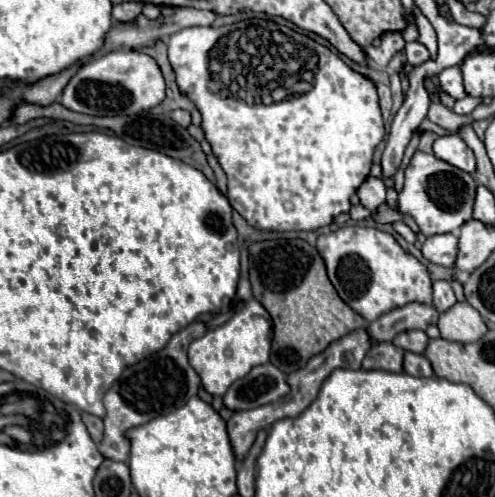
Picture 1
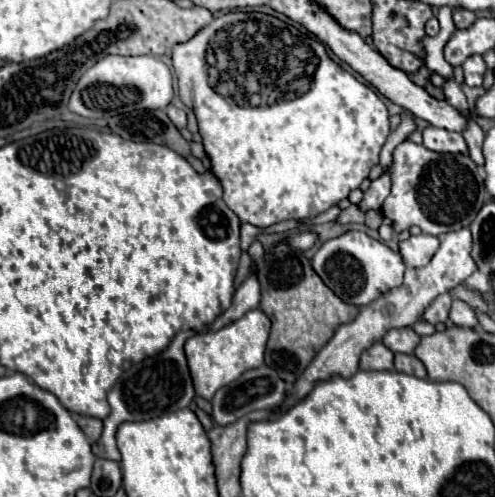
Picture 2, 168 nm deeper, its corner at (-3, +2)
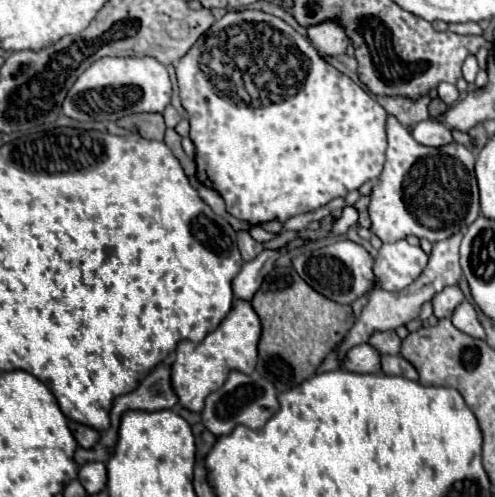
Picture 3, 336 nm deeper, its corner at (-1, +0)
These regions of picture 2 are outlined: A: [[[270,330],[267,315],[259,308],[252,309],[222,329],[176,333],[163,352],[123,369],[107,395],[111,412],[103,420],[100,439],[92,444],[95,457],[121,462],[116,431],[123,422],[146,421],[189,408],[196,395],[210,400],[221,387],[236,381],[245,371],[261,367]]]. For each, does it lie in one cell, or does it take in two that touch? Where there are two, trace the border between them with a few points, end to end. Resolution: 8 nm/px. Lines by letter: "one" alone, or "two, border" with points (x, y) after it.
A: two, border (194, 332), (183, 343), (183, 351), (195, 396)

